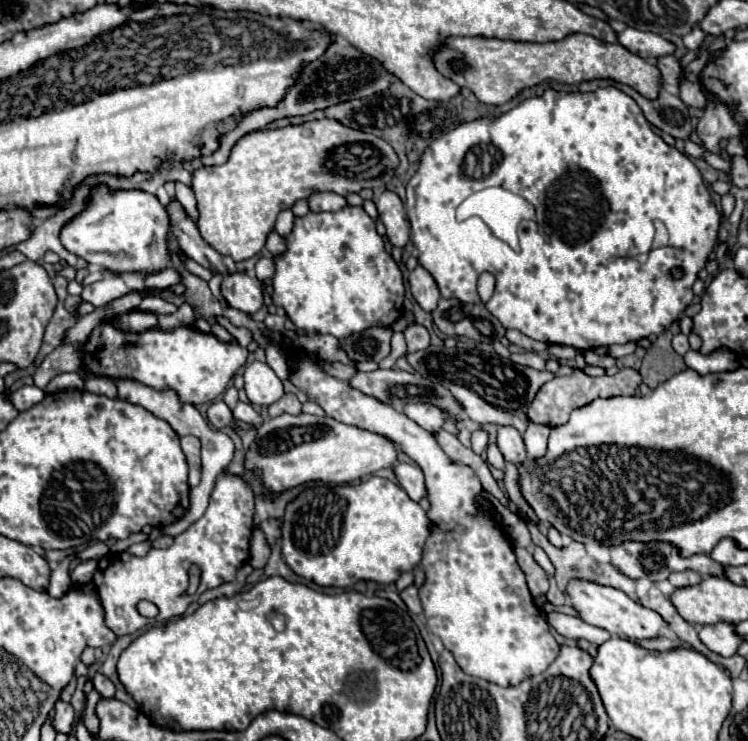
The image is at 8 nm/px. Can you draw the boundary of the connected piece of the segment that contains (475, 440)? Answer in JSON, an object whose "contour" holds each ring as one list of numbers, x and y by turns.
{"contour":[[479,428,479,430,475,430,473,432,473,436,471,436,471,444,473,444,473,452,475,454,481,454,485,448,487,448,487,432,483,430,483,428]]}

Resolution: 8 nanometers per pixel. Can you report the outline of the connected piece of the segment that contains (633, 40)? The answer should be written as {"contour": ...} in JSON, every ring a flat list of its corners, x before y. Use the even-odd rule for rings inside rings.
{"contour":[[625,28,617,36,619,36,619,44,623,44,633,54,645,58,647,62,655,60,659,56,671,56,675,52,675,44,671,44,669,40,665,40,663,36,653,34,653,32]]}

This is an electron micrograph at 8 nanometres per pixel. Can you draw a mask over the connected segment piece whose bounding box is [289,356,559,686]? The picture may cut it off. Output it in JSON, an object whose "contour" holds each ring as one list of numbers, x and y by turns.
{"contour":[[303,356,297,362,289,362,289,366,291,382,305,392,309,400,317,402,327,416,343,424,379,432,379,436,387,436,387,440,395,440,395,444,399,444,399,448,423,470,433,530,423,550,421,564,425,566,427,582,419,588,419,598,425,610,427,628,453,652,461,670,499,686,515,686,521,680,543,672,555,660,559,644,549,632,545,614,541,614,529,594,511,540,503,534,493,516,475,502,475,496,481,492,475,472,469,466,451,462,431,432,419,428,391,406,321,372,315,360]]}

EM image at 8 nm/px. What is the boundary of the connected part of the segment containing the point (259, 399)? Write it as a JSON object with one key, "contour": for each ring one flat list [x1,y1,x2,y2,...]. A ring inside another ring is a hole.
{"contour":[[251,362,245,368,245,394,251,404,269,406,283,396,283,384,265,362]]}

